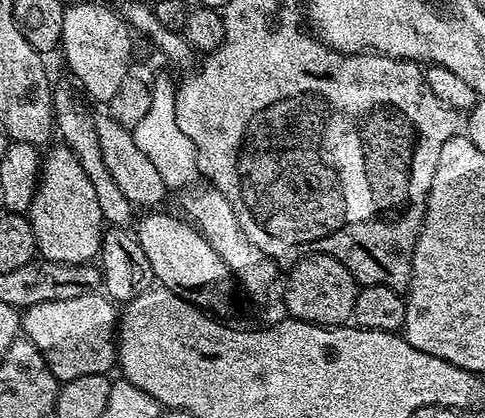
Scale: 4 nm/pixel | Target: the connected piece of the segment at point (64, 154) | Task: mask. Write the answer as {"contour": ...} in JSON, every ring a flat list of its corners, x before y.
{"contour":[[57,143,48,152,41,158,41,180,27,214,37,240,37,253,55,263,92,262,101,252,101,235,107,225,103,211,99,211,95,187,91,187,91,179,87,179,87,171,83,171,75,151]]}

